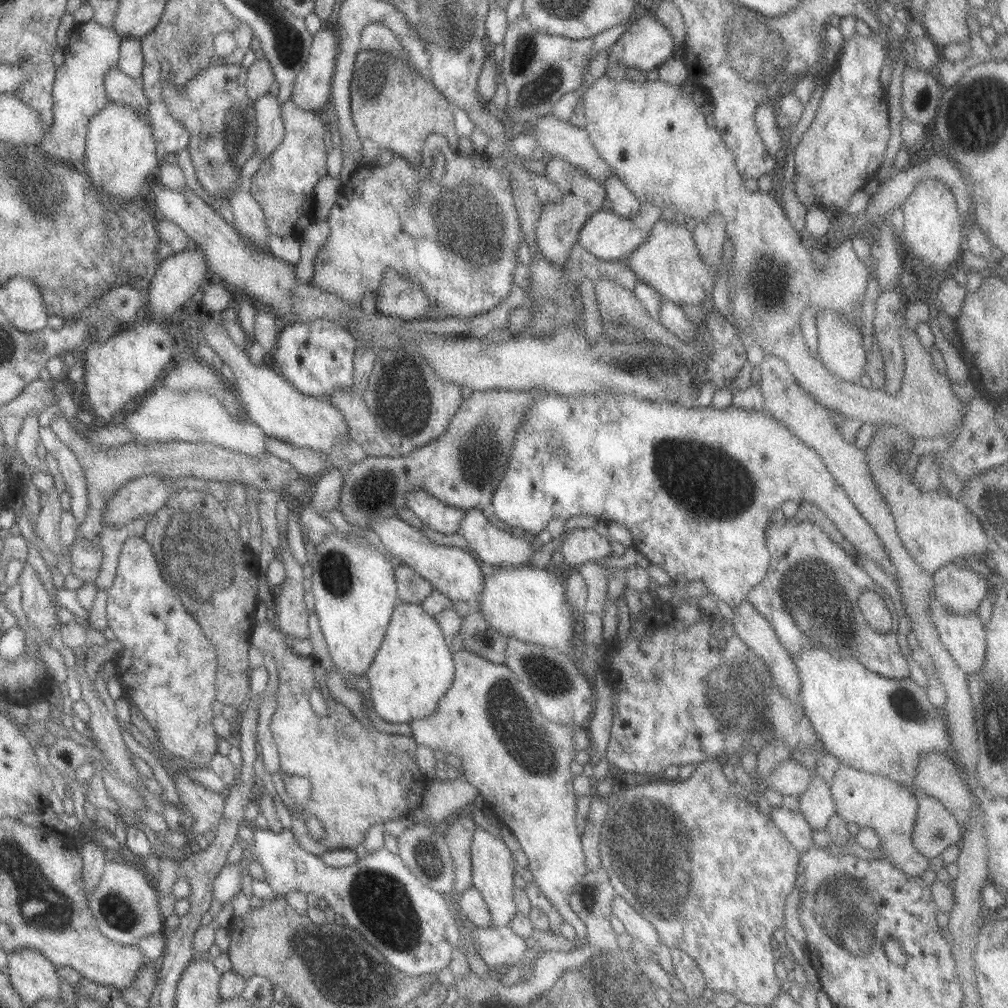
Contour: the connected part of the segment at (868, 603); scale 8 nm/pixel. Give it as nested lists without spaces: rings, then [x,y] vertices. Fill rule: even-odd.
[[[864,590],[857,597],[856,606],[864,621],[878,633],[887,633],[891,628],[891,614],[885,607],[881,593]]]

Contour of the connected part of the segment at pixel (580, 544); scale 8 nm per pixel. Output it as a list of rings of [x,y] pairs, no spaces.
[[[575,528],[568,534],[564,532],[557,543],[562,556],[561,562],[572,568],[611,555],[609,542],[605,537],[599,536],[593,528]]]

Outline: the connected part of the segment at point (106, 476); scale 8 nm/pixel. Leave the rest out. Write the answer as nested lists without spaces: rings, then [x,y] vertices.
[[[62,416],[51,420],[49,429],[55,438],[67,446],[69,451],[75,454],[75,462],[79,462],[83,478],[85,478],[85,490],[88,500],[86,517],[80,522],[76,537],[79,539],[95,541],[98,543],[99,533],[102,530],[102,517],[100,516],[104,502],[111,497],[122,485],[127,482],[146,475],[159,475],[163,479],[185,479],[196,478],[206,483],[223,483],[233,481],[246,489],[258,491],[279,490],[281,485],[287,485],[299,474],[289,464],[278,460],[272,454],[262,452],[261,454],[247,456],[246,454],[225,450],[205,442],[155,442],[147,445],[127,443],[117,447],[101,449],[91,447],[83,436],[76,434]]]

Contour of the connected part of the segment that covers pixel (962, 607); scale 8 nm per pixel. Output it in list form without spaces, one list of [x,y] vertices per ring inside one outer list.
[[[967,561],[944,564],[931,577],[933,596],[955,614],[976,612],[988,588],[986,579],[977,575]]]

